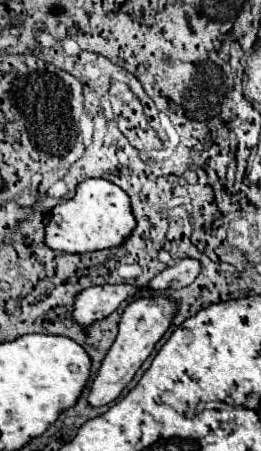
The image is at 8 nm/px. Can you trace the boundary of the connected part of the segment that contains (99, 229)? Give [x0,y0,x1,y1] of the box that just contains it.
[44,179,136,253]

